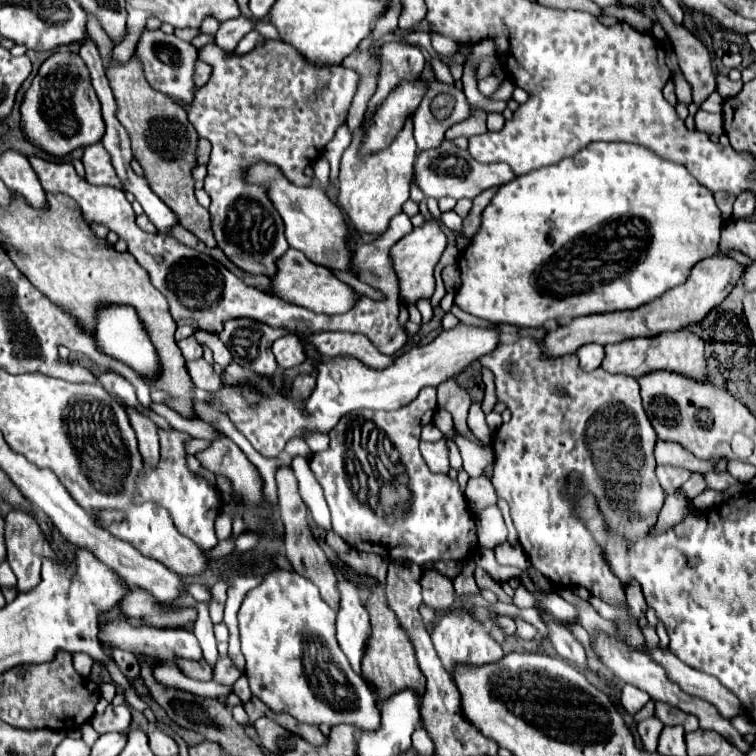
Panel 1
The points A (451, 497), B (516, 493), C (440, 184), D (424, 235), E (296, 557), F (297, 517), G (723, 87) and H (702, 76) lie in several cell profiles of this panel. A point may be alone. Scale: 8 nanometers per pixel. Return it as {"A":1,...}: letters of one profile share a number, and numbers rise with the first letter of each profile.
{"A":1,"B":2,"C":3,"D":4,"E":5,"F":5,"G":6,"H":7}

